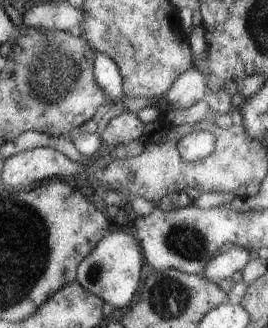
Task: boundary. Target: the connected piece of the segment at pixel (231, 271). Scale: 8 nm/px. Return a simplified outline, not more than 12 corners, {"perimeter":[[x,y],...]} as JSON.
{"perimeter":[[240,247],[213,256],[201,275],[217,284],[232,279],[251,259]]}

